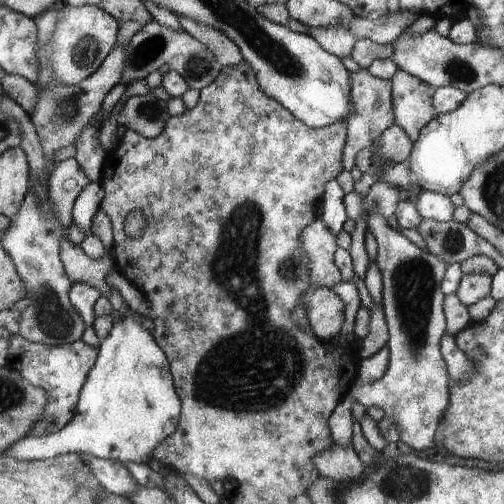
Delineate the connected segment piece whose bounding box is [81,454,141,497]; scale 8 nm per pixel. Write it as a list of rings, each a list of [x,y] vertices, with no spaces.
[[[81,454],[90,472],[96,476],[101,486],[113,495],[127,497],[136,494],[141,487],[124,464],[116,460],[98,460],[97,457]]]

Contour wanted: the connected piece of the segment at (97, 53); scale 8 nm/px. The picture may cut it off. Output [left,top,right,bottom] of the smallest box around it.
[44,3,118,85]

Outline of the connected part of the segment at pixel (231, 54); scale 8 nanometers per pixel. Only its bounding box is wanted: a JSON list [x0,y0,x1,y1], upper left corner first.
[177,14,242,67]

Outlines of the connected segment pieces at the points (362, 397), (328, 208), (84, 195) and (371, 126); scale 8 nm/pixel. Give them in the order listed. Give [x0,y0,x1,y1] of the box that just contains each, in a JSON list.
[[350,210,452,451],[320,179,349,235],[72,181,104,234],[344,69,395,171]]

